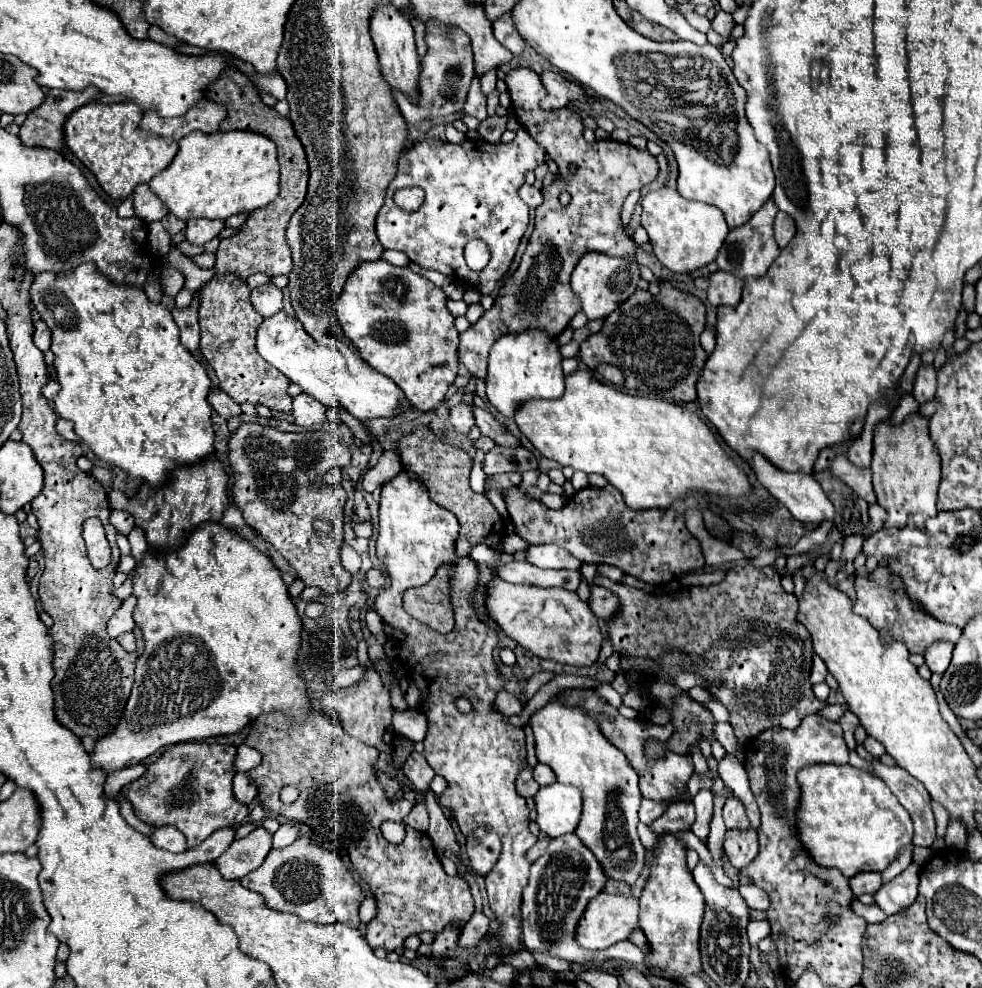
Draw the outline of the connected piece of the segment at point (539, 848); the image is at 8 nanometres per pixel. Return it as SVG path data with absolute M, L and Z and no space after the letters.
M543 838L543 840L539 840L533 848L529 848L529 850L527 850L527 856L525 856L525 858L527 858L527 860L531 860L531 862L535 862L535 860L545 852L545 848L547 848L547 844L549 844L549 842L551 842L551 838Z

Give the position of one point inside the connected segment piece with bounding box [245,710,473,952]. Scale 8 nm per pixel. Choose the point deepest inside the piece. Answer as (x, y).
(334, 774)

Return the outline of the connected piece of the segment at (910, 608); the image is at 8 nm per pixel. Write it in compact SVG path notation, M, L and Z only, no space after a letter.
M879 564L877 570L871 576L867 576L865 568L861 568L857 578L855 578L855 588L857 588L857 602L853 606L853 612L859 614L859 616L865 616L871 622L871 626L875 626L875 628L879 628L883 632L885 632L885 628L891 630L893 638L899 640L899 642L905 640L905 646L913 654L923 654L925 648L929 644L933 644L935 640L957 642L959 636L961 636L961 628L959 626L941 624L939 620L933 620L921 608L911 604L909 596L903 590L901 578L893 576L891 570L885 564Z

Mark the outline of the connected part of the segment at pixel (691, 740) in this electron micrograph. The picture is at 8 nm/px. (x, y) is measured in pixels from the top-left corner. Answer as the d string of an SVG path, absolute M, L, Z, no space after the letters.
M681 692L681 696L677 696L675 706L671 708L671 716L677 732L667 742L649 740L645 744L648 758L660 758L667 751L689 754L691 746L698 746L701 736L713 740L713 716L709 716L709 712L705 712L705 708L701 708L699 702L691 700L687 692Z

